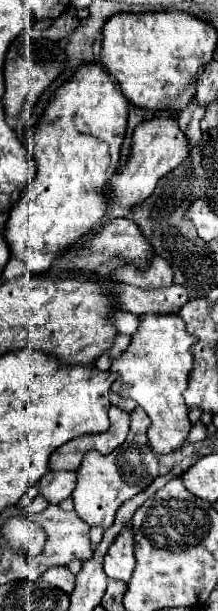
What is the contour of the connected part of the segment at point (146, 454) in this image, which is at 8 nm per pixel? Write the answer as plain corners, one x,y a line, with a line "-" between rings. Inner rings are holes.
126,440
108,456
90,450
78,468
78,484
72,492
74,510
78,512
80,518
84,518
86,524
100,526
106,530
112,526
118,508
128,498
146,490
156,476
158,476
158,458
146,444
136,444
132,440

